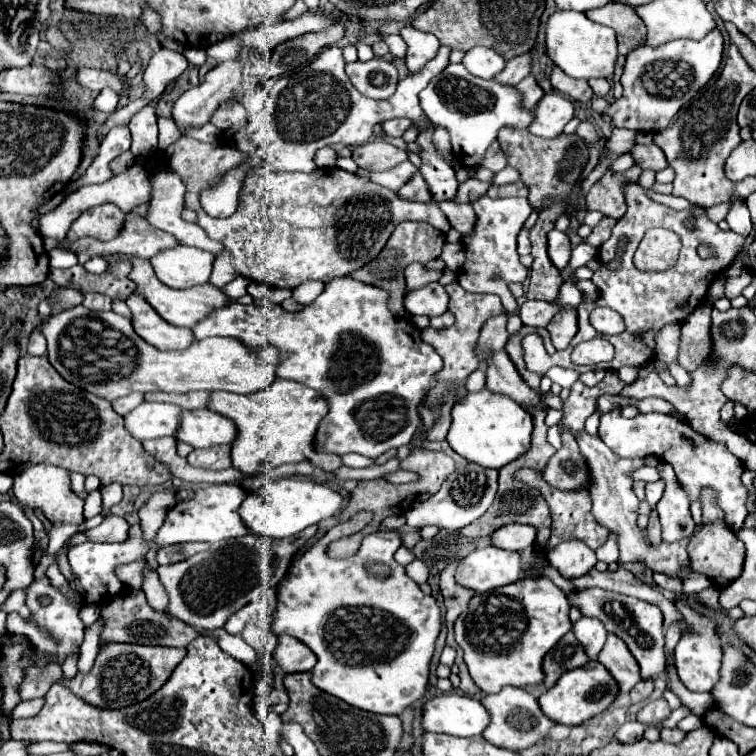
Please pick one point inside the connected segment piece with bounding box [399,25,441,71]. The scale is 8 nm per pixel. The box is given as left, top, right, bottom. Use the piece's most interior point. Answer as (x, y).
(420, 46)

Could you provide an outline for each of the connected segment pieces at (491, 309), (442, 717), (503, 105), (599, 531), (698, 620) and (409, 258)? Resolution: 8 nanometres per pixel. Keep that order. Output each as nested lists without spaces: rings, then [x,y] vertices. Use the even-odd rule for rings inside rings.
[[[457,281],[445,285],[445,291],[449,295],[449,311],[455,315],[455,323],[447,329],[433,329],[433,327],[427,327],[423,329],[423,339],[427,343],[433,345],[433,349],[443,357],[445,365],[443,369],[437,373],[437,383],[463,383],[473,371],[479,369],[479,359],[477,359],[477,353],[475,353],[475,343],[479,339],[479,331],[483,327],[483,323],[493,317],[493,315],[499,315],[503,313],[503,307],[501,307],[501,301],[497,295],[475,295],[475,293],[469,293],[465,291]]]
[[[445,693],[427,699],[423,705],[421,727],[425,731],[455,737],[473,737],[481,735],[487,725],[489,715],[475,697]]]
[[[461,63],[447,65],[431,83],[421,91],[421,109],[435,123],[449,131],[453,155],[465,167],[479,167],[485,151],[495,141],[497,131],[503,125],[527,129],[533,119],[531,111],[521,109],[521,95],[515,87],[505,87],[493,81],[471,75]]]
[[[523,467],[523,469],[517,469],[515,471],[515,477],[535,489],[541,491],[543,499],[549,503],[551,511],[553,511],[553,529],[551,529],[551,539],[549,543],[545,545],[545,553],[549,553],[553,547],[557,547],[559,543],[563,541],[569,541],[569,539],[581,539],[587,547],[591,547],[593,551],[597,547],[601,547],[605,541],[607,541],[607,535],[609,535],[609,529],[605,529],[603,525],[597,523],[597,519],[593,517],[591,513],[591,499],[589,499],[589,493],[579,489],[579,491],[557,491],[553,487],[549,487],[549,483],[545,483],[545,479],[541,477],[541,473],[537,469],[531,469],[531,467]]]
[[[655,573],[653,575],[655,583],[671,593],[677,595],[677,607],[683,615],[687,615],[687,623],[691,625],[691,633],[683,635],[681,641],[675,647],[675,667],[677,667],[677,675],[681,679],[681,683],[689,689],[689,691],[711,691],[713,685],[719,679],[719,669],[721,669],[721,645],[719,645],[719,637],[715,631],[715,619],[713,617],[705,617],[705,615],[697,615],[683,597],[683,589],[679,585],[679,575],[665,575],[665,573]]]
[[[403,221],[395,227],[393,235],[389,237],[387,245],[383,247],[383,251],[365,267],[349,273],[349,277],[373,285],[373,287],[381,287],[383,291],[389,293],[387,305],[389,311],[395,317],[405,317],[405,307],[403,307],[403,295],[405,295],[405,279],[403,279],[403,271],[409,263],[419,261],[419,263],[427,263],[431,259],[437,259],[441,255],[441,249],[445,245],[445,235],[441,231],[437,231],[435,227],[431,227],[429,223],[415,223],[415,221]]]

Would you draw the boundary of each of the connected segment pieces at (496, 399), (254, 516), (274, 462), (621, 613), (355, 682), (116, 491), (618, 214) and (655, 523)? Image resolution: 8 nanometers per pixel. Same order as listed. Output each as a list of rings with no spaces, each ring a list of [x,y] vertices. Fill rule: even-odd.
[[[489,389],[467,393],[453,405],[451,419],[447,441],[455,453],[471,463],[499,469],[529,449],[533,431],[531,415],[507,395],[491,393]]]
[[[271,481],[267,485],[263,485],[259,491],[253,491],[245,497],[245,501],[239,507],[239,515],[243,519],[243,523],[257,535],[263,537],[271,537],[271,539],[283,539],[283,537],[291,537],[299,531],[303,531],[309,525],[319,523],[321,519],[327,519],[335,513],[339,513],[343,505],[341,495],[321,483],[303,483],[303,481]]]
[[[275,379],[271,387],[251,393],[237,395],[227,391],[211,393],[207,407],[215,413],[225,415],[235,423],[237,437],[233,441],[233,467],[245,473],[269,473],[275,467],[287,463],[311,461],[323,471],[335,471],[341,467],[339,455],[321,455],[313,451],[313,431],[317,431],[319,419],[323,419],[327,407],[317,391],[289,379]]]
[[[591,587],[591,589],[575,589],[569,595],[569,605],[577,607],[581,611],[581,615],[585,617],[595,617],[599,619],[609,633],[621,637],[629,651],[633,653],[633,657],[637,659],[639,667],[641,667],[641,679],[653,679],[657,677],[657,673],[665,671],[665,655],[663,655],[663,617],[661,611],[641,599],[633,599],[621,593],[609,593],[603,591],[599,587]]]
[[[359,511],[355,517],[335,525],[321,539],[317,539],[299,561],[295,561],[285,577],[279,581],[277,611],[271,617],[271,631],[279,635],[299,637],[315,655],[317,665],[311,669],[313,685],[345,703],[385,715],[399,715],[411,703],[423,697],[429,679],[429,663],[435,649],[435,639],[441,629],[441,613],[433,595],[425,595],[419,585],[407,577],[405,569],[393,559],[393,553],[401,547],[397,531],[379,531],[367,535],[361,549],[351,559],[329,559],[327,545],[339,537],[359,533],[373,519],[373,513]],[[369,563],[385,563],[389,575],[377,577],[369,573]]]
[[[111,483],[103,487],[103,509],[113,507],[115,503],[119,503],[123,497],[123,487],[119,483]]]
[[[633,165],[631,169],[623,173],[607,171],[587,193],[587,209],[589,211],[601,211],[607,217],[621,219],[627,211],[627,201],[625,201],[625,187],[629,183],[637,183],[641,175],[641,167]]]
[[[649,513],[649,525],[647,525],[647,539],[651,545],[661,543],[661,523],[659,523],[659,515],[657,513]]]

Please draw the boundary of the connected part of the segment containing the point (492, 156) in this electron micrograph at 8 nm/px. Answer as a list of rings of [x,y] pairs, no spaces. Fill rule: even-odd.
[[[495,141],[495,143],[491,145],[491,149],[487,151],[482,166],[493,171],[493,173],[497,173],[497,171],[501,171],[505,165],[507,165],[507,163],[505,163],[505,155],[501,155],[501,151],[499,151],[499,147],[497,147],[497,141]]]

